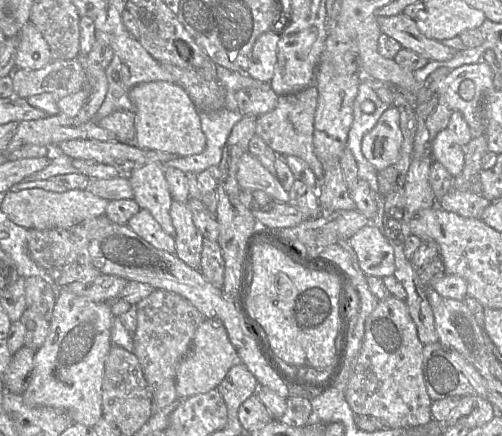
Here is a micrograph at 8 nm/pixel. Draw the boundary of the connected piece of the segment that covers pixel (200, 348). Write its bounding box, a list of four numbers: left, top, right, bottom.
[175,319,242,399]

